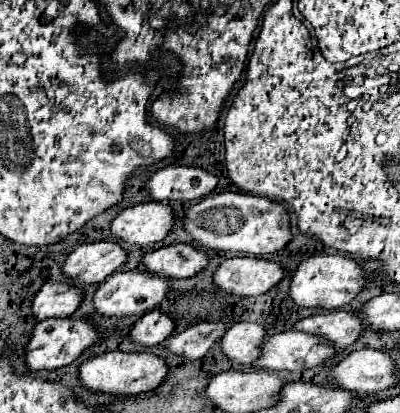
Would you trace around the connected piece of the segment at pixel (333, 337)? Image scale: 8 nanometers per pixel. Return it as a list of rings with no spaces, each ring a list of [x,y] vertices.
[[[332,310],[328,314],[318,314],[318,316],[300,320],[298,324],[294,324],[294,330],[304,330],[304,332],[326,336],[328,342],[336,350],[344,350],[362,336],[364,326],[362,326],[362,318],[358,316],[358,312]]]

